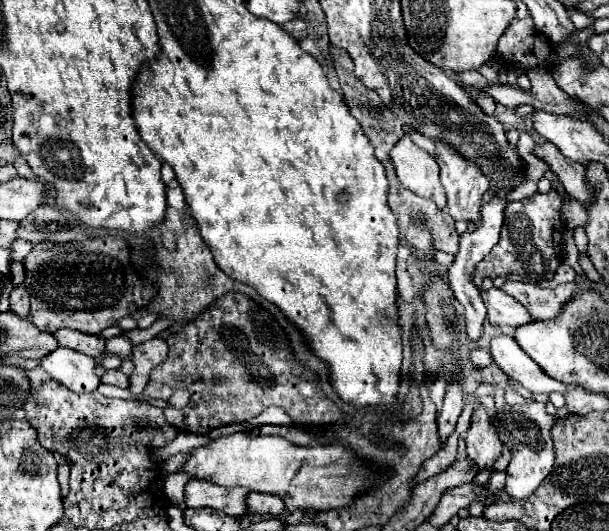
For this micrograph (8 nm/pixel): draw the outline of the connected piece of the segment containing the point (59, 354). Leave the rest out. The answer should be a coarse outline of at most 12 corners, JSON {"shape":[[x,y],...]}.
{"shape":[[56,348],[40,368],[76,394],[94,392],[96,360]]}

